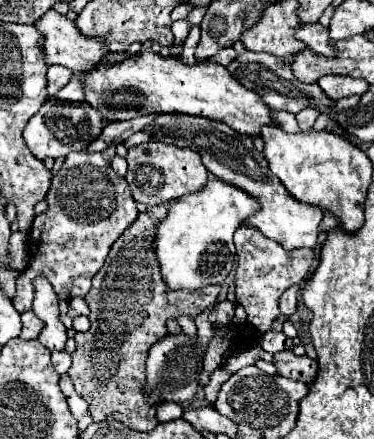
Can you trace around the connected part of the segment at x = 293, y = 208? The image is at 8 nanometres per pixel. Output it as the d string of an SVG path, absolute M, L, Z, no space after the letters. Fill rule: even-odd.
M183 113L161 115L157 119L157 125L151 125L151 131L157 141L173 143L177 147L189 147L189 149L201 153L205 167L213 175L217 175L221 181L237 185L243 191L255 195L261 203L261 211L255 213L251 219L247 219L245 225L257 227L265 237L281 243L285 249L299 249L299 247L313 249L317 245L319 223L323 217L321 207L315 207L309 203L299 203L295 197L291 197L289 191L279 181L279 177L271 175L265 157L253 147L251 137L231 131L231 127L227 127L225 123L219 123L213 119L203 119L203 117L193 119Z

